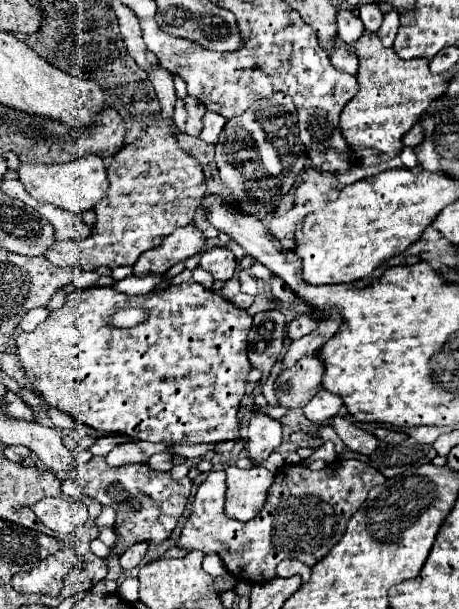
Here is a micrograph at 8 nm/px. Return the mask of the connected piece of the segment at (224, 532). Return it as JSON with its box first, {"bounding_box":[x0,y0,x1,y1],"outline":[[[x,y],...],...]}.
{"bounding_box":[178,459,386,583],"outline":[[[356,459],[334,461],[322,471],[310,471],[306,465],[284,465],[274,475],[274,483],[258,515],[252,521],[234,521],[222,513],[225,480],[224,470],[210,471],[200,483],[178,547],[198,549],[202,553],[214,551],[238,581],[244,579],[252,583],[274,579],[276,565],[284,559],[298,559],[314,567],[338,543],[346,531],[346,521],[358,511],[362,501],[366,501],[366,493],[386,481],[374,467]]]}

